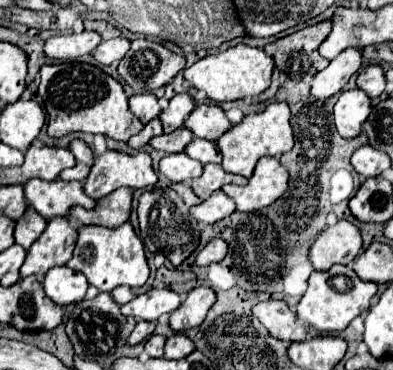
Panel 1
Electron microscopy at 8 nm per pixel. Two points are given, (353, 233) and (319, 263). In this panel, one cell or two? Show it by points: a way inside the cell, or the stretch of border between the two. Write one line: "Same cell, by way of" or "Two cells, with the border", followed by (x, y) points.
Same cell, by way of (335, 246)

